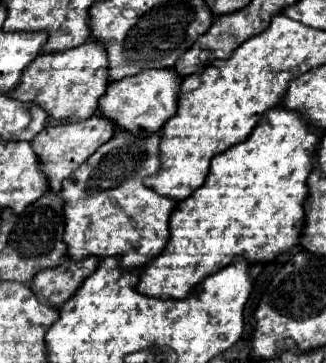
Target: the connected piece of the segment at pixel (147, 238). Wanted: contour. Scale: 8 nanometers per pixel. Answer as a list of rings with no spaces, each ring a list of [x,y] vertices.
[[[115,132],[71,178],[63,180],[59,194],[61,200],[65,200],[67,258],[117,256],[123,268],[142,268],[149,260],[157,258],[169,240],[169,216],[175,206],[171,198],[161,198],[143,184],[143,178],[153,176],[157,170],[159,132],[147,138]]]

